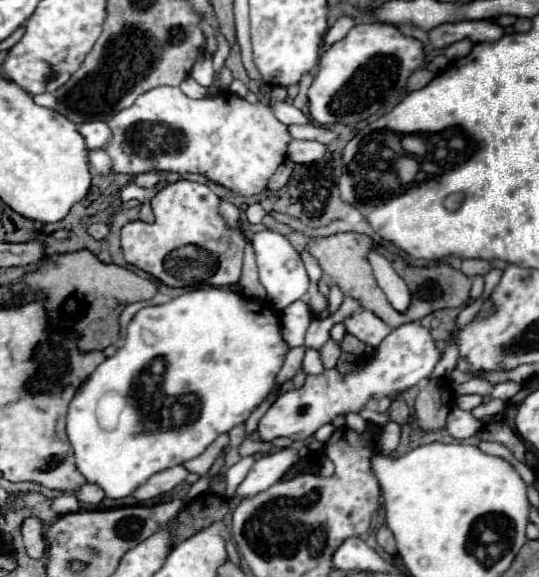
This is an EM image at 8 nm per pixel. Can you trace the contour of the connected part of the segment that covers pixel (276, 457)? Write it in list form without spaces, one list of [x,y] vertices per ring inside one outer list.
[[[282,448],[282,450],[270,452],[266,456],[260,456],[254,462],[248,476],[244,478],[244,482],[238,486],[236,496],[246,498],[246,496],[254,496],[258,492],[264,492],[266,488],[276,484],[298,460],[300,460],[300,456],[298,456],[298,450],[294,450],[294,448]]]

